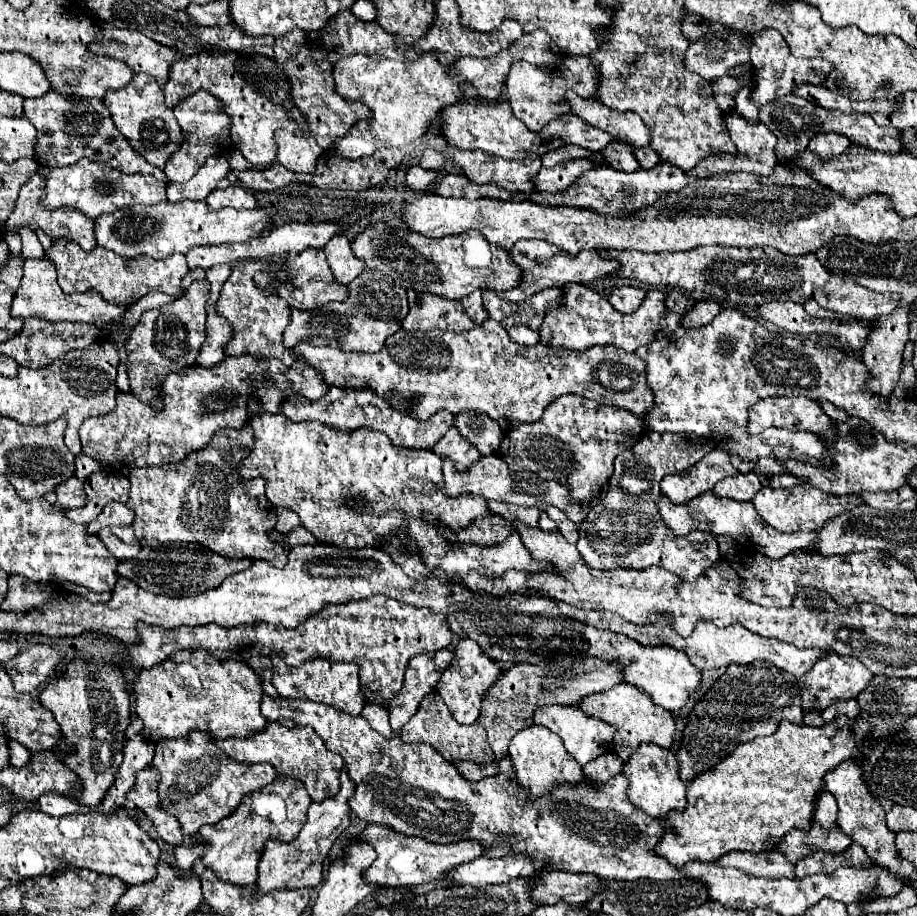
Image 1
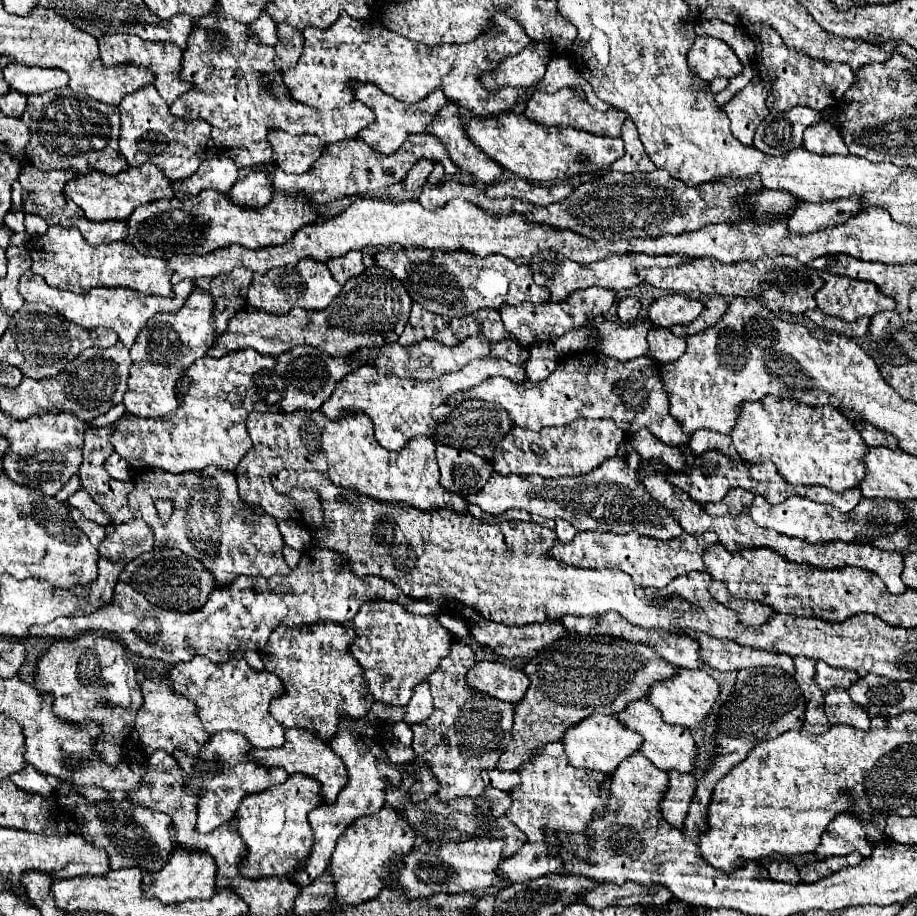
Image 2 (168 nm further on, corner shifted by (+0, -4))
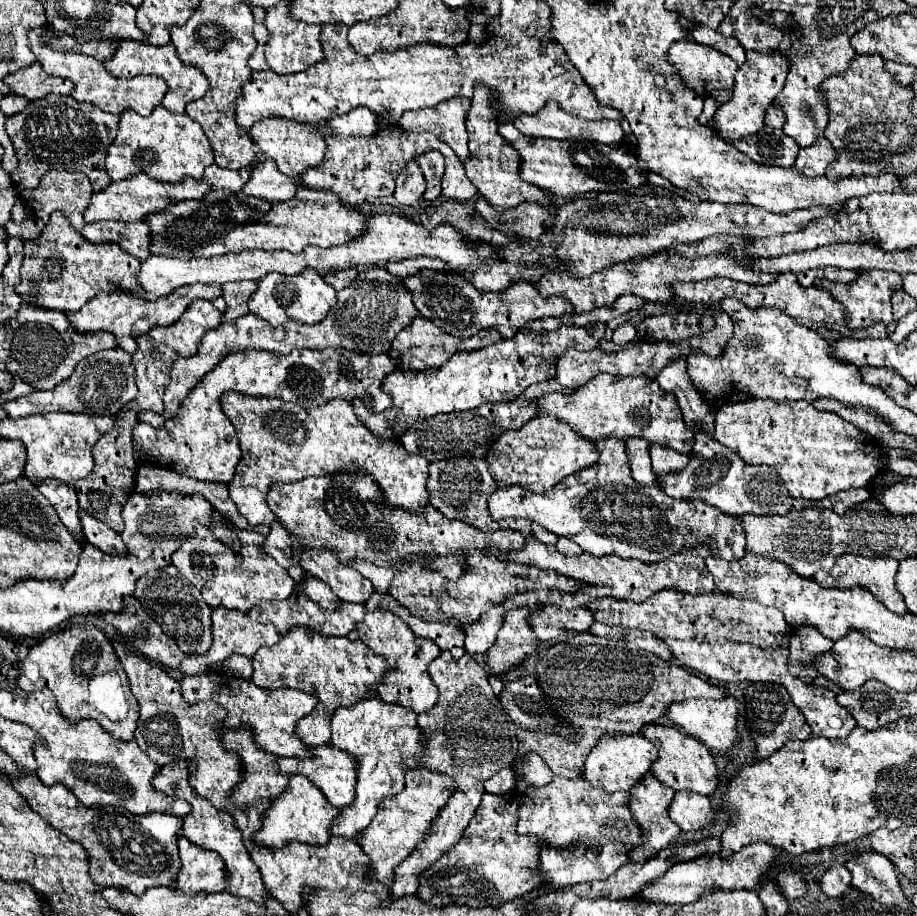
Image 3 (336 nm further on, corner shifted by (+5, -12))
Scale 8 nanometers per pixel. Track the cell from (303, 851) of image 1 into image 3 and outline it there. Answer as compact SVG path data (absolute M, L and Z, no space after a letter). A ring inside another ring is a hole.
M382 698L362 700L350 708L338 708L332 716L332 744L340 750L348 750L358 760L358 784L356 800L352 806L342 808L342 814L334 822L334 834L352 838L362 832L374 818L378 802L386 796L394 796L404 788L404 776L410 770L424 766L426 744L422 730L418 728L416 712L386 704Z

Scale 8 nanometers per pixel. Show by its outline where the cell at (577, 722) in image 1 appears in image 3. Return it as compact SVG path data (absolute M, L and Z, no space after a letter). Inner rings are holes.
M632 734L632 736L604 736L598 746L586 756L584 764L584 778L594 786L602 788L606 792L618 792L618 790L630 790L634 788L648 772L650 766L658 760L658 748L644 738L642 734Z

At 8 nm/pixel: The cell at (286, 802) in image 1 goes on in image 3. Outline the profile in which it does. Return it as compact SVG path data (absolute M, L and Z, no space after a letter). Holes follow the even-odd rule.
M294 774L282 796L274 800L270 810L262 816L262 830L254 838L258 844L268 848L282 848L286 842L296 840L304 844L326 844L332 836L332 824L340 816L340 810L330 806L326 796L306 776Z

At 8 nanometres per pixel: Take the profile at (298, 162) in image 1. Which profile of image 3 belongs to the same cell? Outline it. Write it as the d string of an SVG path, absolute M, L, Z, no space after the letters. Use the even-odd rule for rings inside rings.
M280 116L256 122L250 128L250 138L260 146L260 150L266 156L270 156L278 164L278 168L286 176L298 176L304 170L320 164L326 152L326 142L318 130L318 124L300 124L288 118L280 118Z

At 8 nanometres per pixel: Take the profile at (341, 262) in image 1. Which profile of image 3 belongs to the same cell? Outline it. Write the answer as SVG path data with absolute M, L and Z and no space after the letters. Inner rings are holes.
M350 268L350 270L342 270L342 272L334 272L334 274L326 274L324 280L334 288L334 290L342 290L346 286L352 284L352 280L356 278L356 268Z

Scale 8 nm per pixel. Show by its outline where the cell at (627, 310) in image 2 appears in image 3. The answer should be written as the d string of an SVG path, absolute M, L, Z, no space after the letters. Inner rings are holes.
M630 322L618 326L618 328L614 330L614 334L612 334L612 342L614 342L616 346L626 346L626 344L630 344L634 338L636 338L636 328L634 328Z

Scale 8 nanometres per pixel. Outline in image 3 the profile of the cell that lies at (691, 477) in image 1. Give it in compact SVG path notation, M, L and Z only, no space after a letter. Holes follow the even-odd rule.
M698 432L694 438L694 448L690 452L690 462L678 472L668 472L658 476L662 490L676 500L702 500L706 504L718 506L724 514L742 516L742 514L786 514L788 510L802 508L830 508L836 514L844 514L854 504L860 504L870 498L868 488L854 488L838 492L822 502L798 502L790 498L786 486L778 478L778 472L770 466L752 466L738 458L738 452L722 446L716 438Z

